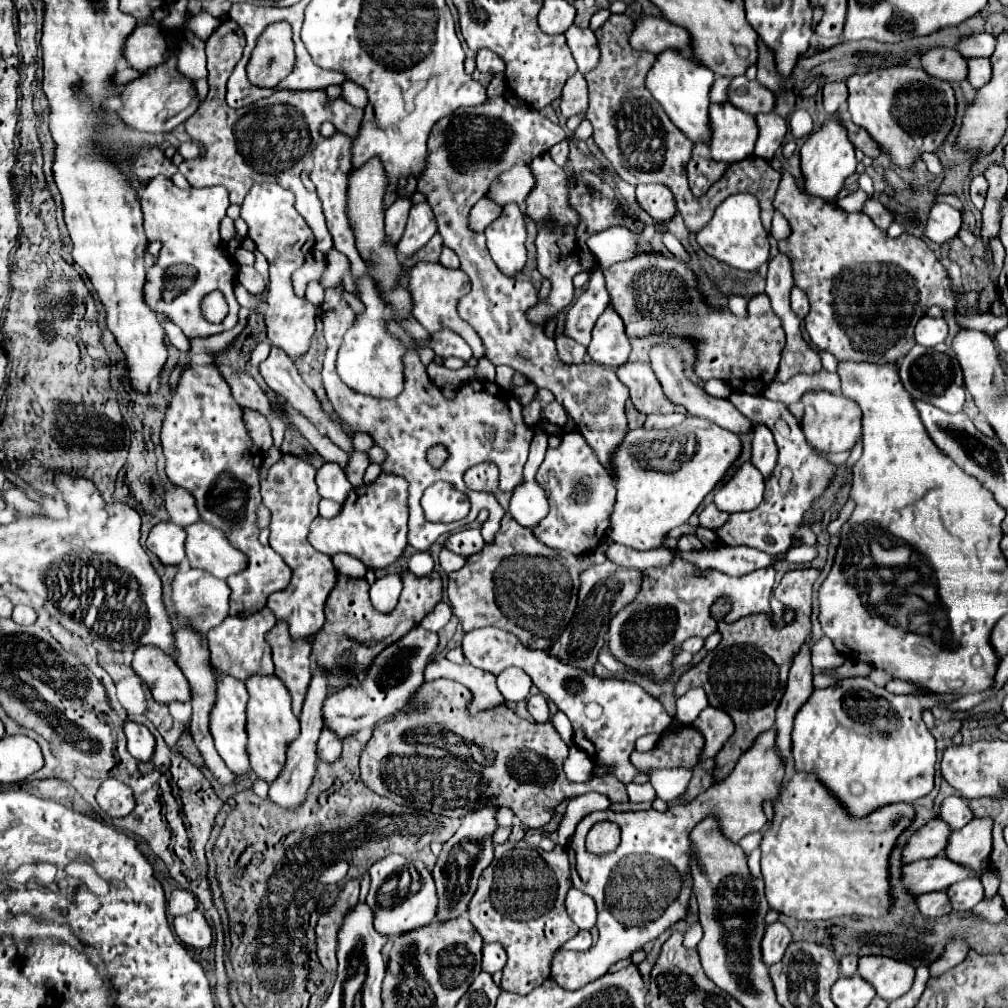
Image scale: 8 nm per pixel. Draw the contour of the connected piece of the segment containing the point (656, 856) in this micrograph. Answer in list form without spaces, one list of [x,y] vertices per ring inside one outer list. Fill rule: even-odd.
[[[770,729],[756,737],[754,745],[742,753],[738,765],[724,781],[706,789],[692,801],[670,805],[664,813],[656,809],[636,813],[616,813],[608,809],[594,811],[584,817],[584,821],[576,825],[566,851],[572,867],[572,885],[596,901],[600,939],[582,953],[558,951],[552,961],[552,977],[556,983],[564,989],[580,989],[582,985],[602,977],[616,961],[630,959],[648,941],[654,941],[674,923],[688,919],[688,901],[692,897],[692,883],[686,883],[692,861],[690,831],[706,817],[716,817],[720,831],[732,843],[738,843],[748,833],[760,831],[766,825],[764,803],[776,799],[784,773],[784,759],[776,753],[776,729]],[[598,821],[620,825],[622,841],[618,851],[600,857],[586,851],[584,839]]]

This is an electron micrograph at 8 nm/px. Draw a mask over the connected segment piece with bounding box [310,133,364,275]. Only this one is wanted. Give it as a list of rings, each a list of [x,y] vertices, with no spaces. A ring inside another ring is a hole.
[[[334,133],[332,137],[324,139],[316,151],[314,151],[314,165],[310,171],[310,179],[316,185],[316,193],[322,201],[322,209],[328,221],[330,235],[334,239],[334,247],[344,253],[350,263],[354,265],[354,273],[360,275],[364,271],[364,263],[360,259],[360,253],[356,253],[356,243],[352,237],[352,223],[346,215],[346,193],[348,193],[348,171],[350,171],[350,137],[344,133]]]

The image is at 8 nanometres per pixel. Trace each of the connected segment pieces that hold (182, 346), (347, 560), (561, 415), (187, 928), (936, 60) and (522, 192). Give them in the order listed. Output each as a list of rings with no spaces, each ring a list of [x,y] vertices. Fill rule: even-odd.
[[[162,321],[162,325],[164,325],[164,329],[166,329],[166,335],[168,335],[170,343],[172,343],[182,355],[186,355],[186,351],[190,349],[190,341],[184,337],[184,333],[182,333],[174,323],[170,323],[170,321]]]
[[[338,553],[332,557],[336,569],[340,575],[352,575],[352,577],[364,577],[366,575],[366,567],[364,563],[360,563],[358,559],[350,557],[350,555],[344,555],[344,553]]]
[[[552,401],[544,407],[544,417],[552,423],[552,425],[566,425],[568,421],[568,415],[566,415],[566,409],[558,403],[558,401]]]
[[[198,909],[188,915],[174,917],[174,931],[180,937],[180,941],[190,947],[202,949],[202,947],[208,947],[212,941],[212,931],[208,927],[208,921]]]
[[[930,49],[920,57],[920,67],[924,67],[926,73],[932,73],[932,77],[940,77],[948,83],[960,83],[966,79],[966,59],[956,49]]]
[[[512,167],[510,171],[502,173],[498,177],[498,181],[494,181],[486,193],[486,197],[492,197],[492,201],[496,201],[498,205],[506,205],[506,203],[518,203],[522,205],[526,195],[532,191],[534,187],[534,177],[530,167]]]

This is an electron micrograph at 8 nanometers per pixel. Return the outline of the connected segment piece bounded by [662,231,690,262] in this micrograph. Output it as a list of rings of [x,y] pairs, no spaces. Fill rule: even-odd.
[[[666,231],[663,234],[662,242],[673,256],[684,262],[688,262],[690,260],[689,254],[686,252],[680,241],[670,232]]]

